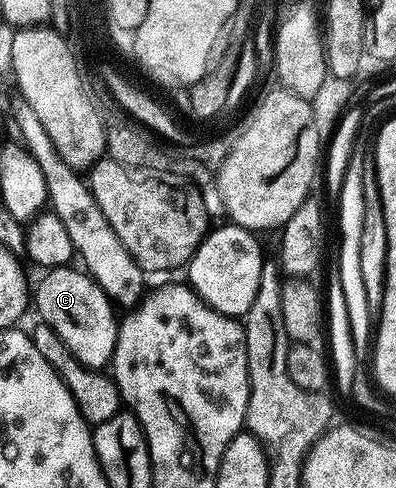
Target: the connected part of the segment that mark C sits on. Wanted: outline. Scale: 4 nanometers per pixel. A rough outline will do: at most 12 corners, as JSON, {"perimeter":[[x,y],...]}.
{"perimeter":[[50,268],[34,312],[88,368],[116,349],[113,301],[87,271]]}

